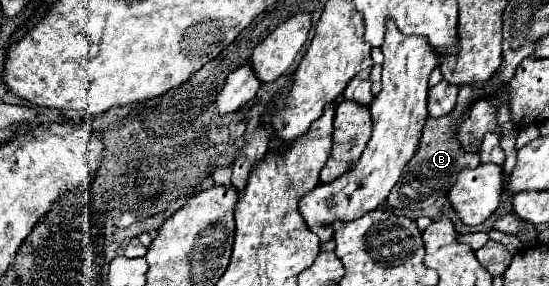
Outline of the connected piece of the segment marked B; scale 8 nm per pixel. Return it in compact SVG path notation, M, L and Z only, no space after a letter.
M462 85L460 93L458 93L456 109L450 115L444 115L440 119L428 117L418 153L410 159L410 163L406 165L406 169L400 175L400 183L396 183L396 187L388 195L390 209L420 211L420 209L430 207L438 197L442 197L442 195L446 195L450 191L450 187L456 183L456 177L458 177L458 173L462 169L474 169L480 163L480 157L476 153L462 151L458 139L454 139L452 131L450 131L450 123L454 125L454 121L462 115L462 111L468 109L468 105L472 103L474 95L476 95L474 85Z

